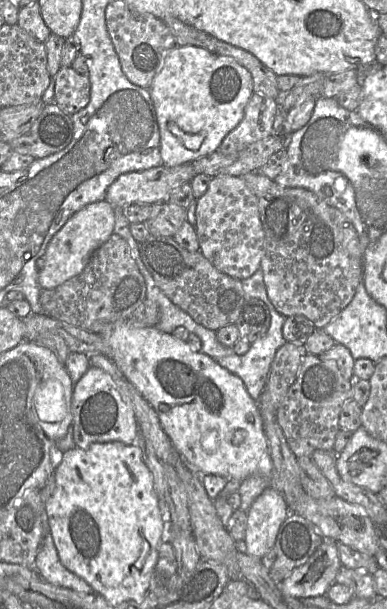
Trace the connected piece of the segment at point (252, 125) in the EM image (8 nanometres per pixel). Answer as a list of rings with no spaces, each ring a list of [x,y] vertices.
[[[253,92],[245,107],[243,119],[225,136],[217,151],[224,155],[231,155],[241,152],[249,145],[268,137],[271,134],[283,134],[286,114],[279,111],[277,102],[278,100]]]

